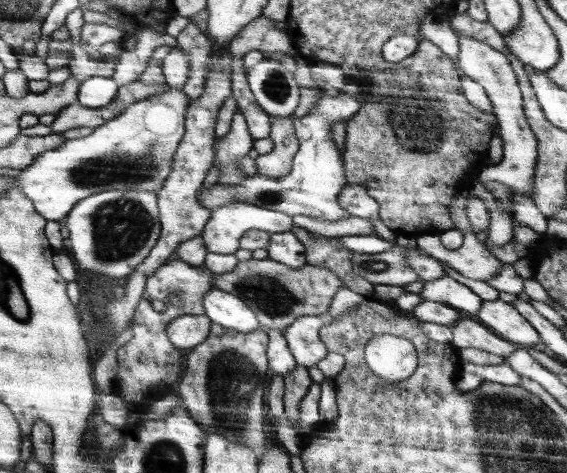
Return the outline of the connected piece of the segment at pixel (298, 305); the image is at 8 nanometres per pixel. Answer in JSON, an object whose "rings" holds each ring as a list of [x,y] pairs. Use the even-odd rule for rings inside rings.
{"rings":[[[265,258],[238,262],[238,266],[228,273],[216,273],[215,288],[238,295],[256,312],[261,327],[266,330],[283,331],[293,325],[297,318],[328,313],[336,294],[344,287],[344,282],[335,271],[306,264],[294,269]]]}

